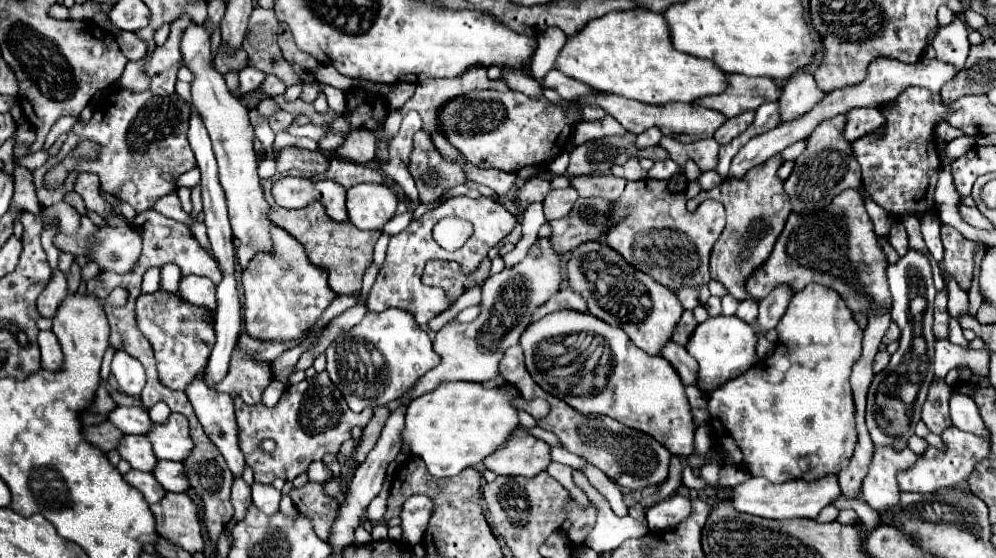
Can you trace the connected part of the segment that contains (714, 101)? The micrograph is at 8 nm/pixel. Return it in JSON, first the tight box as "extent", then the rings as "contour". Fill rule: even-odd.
{"extent":[693,73,781,117],"contour":[[[739,73],[725,77],[727,89],[723,93],[699,97],[699,101],[693,103],[715,109],[725,117],[735,117],[747,109],[757,109],[761,103],[777,101],[781,95],[781,87],[777,87],[769,77],[747,77]]]}

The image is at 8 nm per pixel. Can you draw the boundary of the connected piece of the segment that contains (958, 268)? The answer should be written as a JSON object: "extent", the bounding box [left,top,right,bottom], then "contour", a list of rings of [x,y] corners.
{"extent":[939,224,977,291],"contour":[[[942,224],[940,236],[944,248],[943,261],[939,263],[939,271],[947,283],[947,277],[955,279],[963,291],[971,289],[975,261],[973,255],[977,251],[977,243],[966,239],[957,229]]]}

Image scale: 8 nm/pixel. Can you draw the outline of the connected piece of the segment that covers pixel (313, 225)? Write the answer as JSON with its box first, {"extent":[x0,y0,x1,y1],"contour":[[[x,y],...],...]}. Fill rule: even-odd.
{"extent":[261,173,381,293],"contour":[[[279,173],[269,179],[261,179],[263,193],[267,197],[267,203],[271,205],[271,221],[275,225],[283,227],[285,231],[289,231],[297,241],[301,241],[305,245],[305,251],[307,251],[311,263],[325,267],[329,271],[329,283],[331,283],[331,289],[335,289],[335,293],[359,293],[365,269],[373,261],[373,245],[381,233],[379,231],[361,231],[355,225],[351,225],[349,221],[345,221],[345,223],[333,221],[331,217],[327,217],[321,203],[309,203],[303,209],[279,207],[271,197],[271,185],[277,177],[279,177]]]}

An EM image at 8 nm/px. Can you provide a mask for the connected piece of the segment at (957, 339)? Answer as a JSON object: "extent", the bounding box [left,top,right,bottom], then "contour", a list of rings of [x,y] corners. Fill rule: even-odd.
{"extent":[949,317,969,349],"contour":[[[951,317],[951,323],[949,323],[949,341],[951,343],[955,343],[955,345],[963,345],[963,349],[967,349],[969,347],[969,341],[963,337],[963,331],[961,331],[961,327],[959,327],[959,321],[957,319],[953,319]]]}

